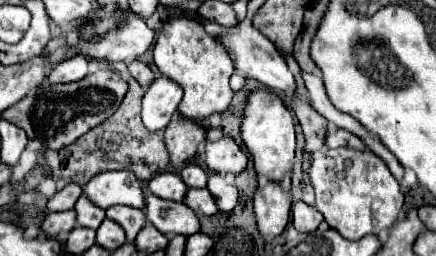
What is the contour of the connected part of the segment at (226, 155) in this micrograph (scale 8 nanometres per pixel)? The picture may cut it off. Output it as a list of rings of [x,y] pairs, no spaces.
[[[233,138],[207,142],[205,164],[217,174],[239,174],[247,166],[247,156]]]

